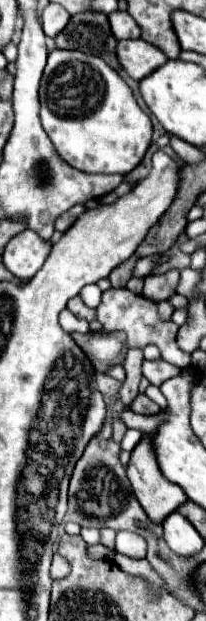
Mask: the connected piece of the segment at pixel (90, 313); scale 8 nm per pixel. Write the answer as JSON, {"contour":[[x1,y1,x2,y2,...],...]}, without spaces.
{"contour":[[79,295,73,297,73,299,67,303,67,309,73,311,73,313,75,313,77,317,81,317,81,319,87,319,87,321,93,321,93,319,95,319,95,309,87,307]]}

